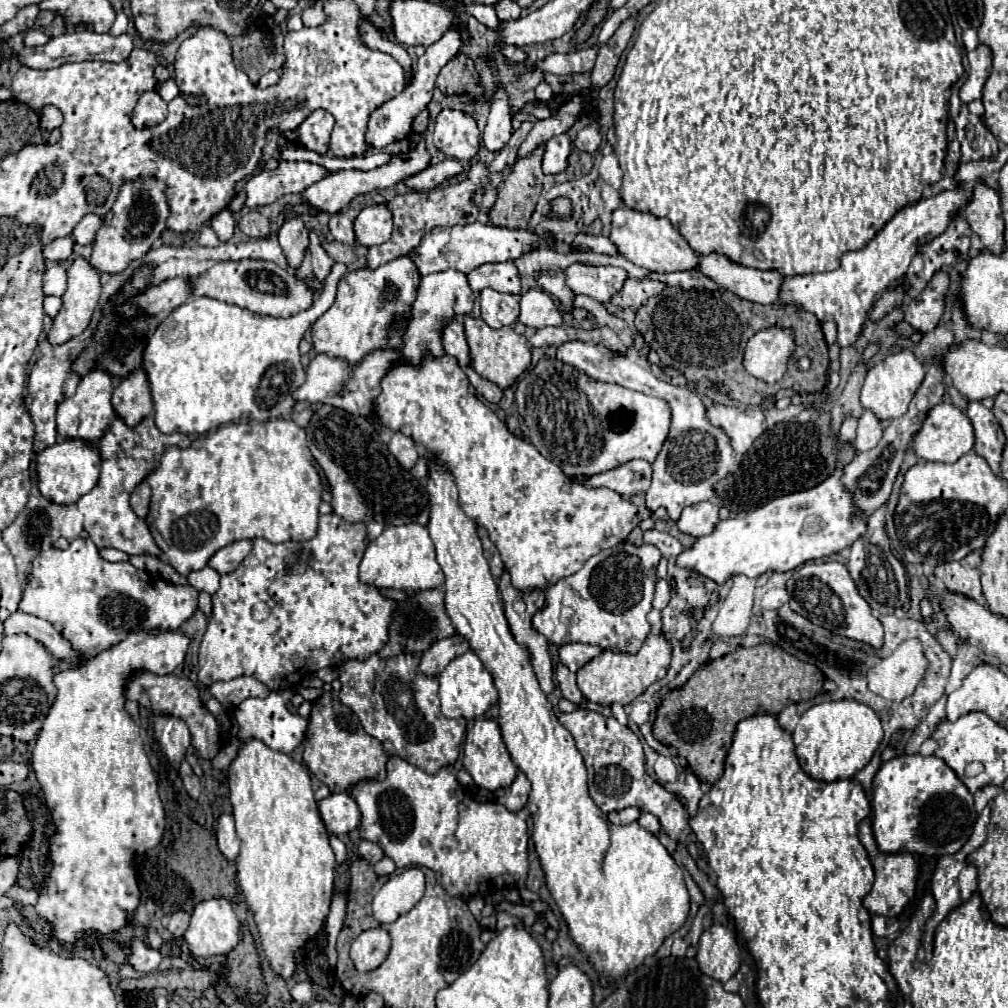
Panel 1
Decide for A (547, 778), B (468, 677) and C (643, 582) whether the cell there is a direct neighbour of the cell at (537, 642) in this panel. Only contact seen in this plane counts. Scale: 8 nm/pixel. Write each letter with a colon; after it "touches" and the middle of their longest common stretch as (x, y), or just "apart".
A: touches (518, 641)
B: apart
C: touches (533, 616)

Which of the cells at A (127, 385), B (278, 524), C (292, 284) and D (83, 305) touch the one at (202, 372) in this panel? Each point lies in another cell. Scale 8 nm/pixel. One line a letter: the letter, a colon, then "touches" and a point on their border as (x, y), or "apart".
A: touches (149, 388)
B: touches (243, 422)
C: touches (250, 309)
D: apart

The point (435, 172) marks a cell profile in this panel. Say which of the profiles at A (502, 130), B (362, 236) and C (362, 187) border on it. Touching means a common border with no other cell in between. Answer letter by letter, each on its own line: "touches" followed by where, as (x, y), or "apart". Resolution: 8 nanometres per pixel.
A: apart
B: apart
C: touches (417, 172)

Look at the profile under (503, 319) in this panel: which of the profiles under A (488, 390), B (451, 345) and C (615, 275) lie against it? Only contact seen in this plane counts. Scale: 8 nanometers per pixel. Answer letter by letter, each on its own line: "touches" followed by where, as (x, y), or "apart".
A: apart
B: apart
C: apart

